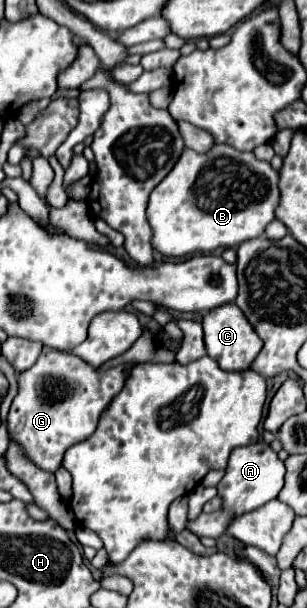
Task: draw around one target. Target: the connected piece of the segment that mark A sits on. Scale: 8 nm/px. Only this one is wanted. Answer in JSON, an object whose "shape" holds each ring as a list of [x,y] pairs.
{"shape":[[[257,442],[253,446],[235,448],[233,456],[229,458],[229,464],[227,464],[227,474],[217,484],[219,496],[223,500],[221,510],[215,514],[199,514],[197,520],[187,522],[187,528],[191,532],[195,532],[197,536],[219,538],[225,534],[229,520],[243,516],[247,512],[253,512],[253,510],[265,506],[267,502],[275,500],[279,496],[283,484],[285,484],[285,464],[277,458],[277,454],[271,450],[271,446],[267,442]]]}

